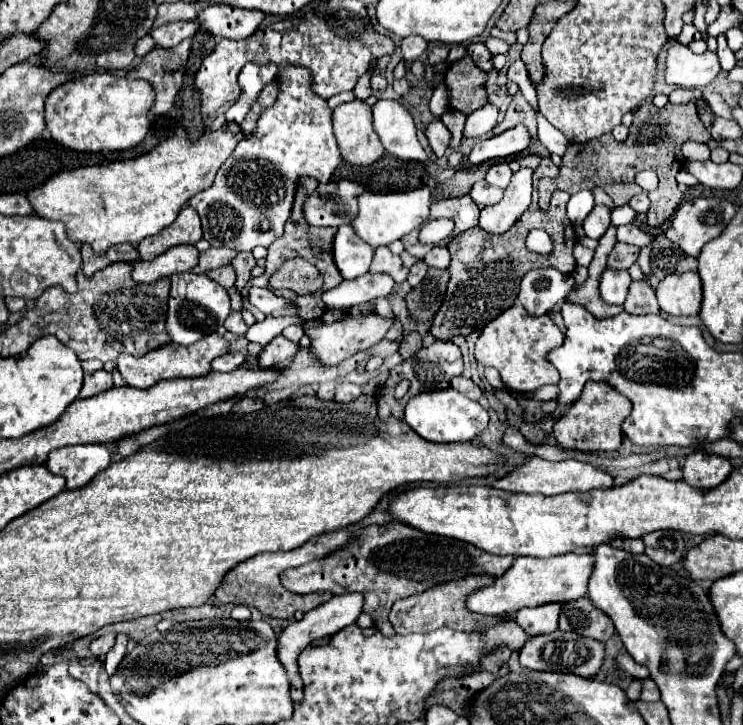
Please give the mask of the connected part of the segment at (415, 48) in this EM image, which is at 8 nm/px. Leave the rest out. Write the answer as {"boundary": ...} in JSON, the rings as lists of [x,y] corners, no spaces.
{"boundary":[[[412,35],[412,37],[404,37],[400,47],[402,47],[402,57],[404,57],[404,61],[410,61],[410,59],[418,59],[418,57],[426,51],[428,41],[424,41],[424,39],[418,37],[418,35]]]}

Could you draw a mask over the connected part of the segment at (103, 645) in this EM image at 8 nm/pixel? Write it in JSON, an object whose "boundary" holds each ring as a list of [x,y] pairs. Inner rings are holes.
{"boundary":[[[108,633],[108,635],[102,635],[102,637],[94,639],[94,641],[90,643],[92,655],[94,655],[94,657],[106,655],[106,653],[112,649],[112,645],[114,645],[114,637],[116,637],[116,633]]]}

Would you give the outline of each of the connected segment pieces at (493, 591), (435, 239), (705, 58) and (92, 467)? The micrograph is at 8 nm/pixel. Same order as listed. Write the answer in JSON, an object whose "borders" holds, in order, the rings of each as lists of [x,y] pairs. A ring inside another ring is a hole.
{"borders":[[[[576,551],[572,555],[560,555],[560,559],[524,559],[516,557],[514,565],[494,585],[484,587],[468,597],[468,609],[482,615],[516,613],[524,607],[540,607],[544,603],[568,603],[588,597],[588,579],[594,569],[594,555],[590,551]]],[[[434,219],[420,229],[420,241],[428,245],[438,245],[444,239],[448,239],[452,231],[454,231],[454,223],[450,219]]],[[[674,43],[668,49],[666,81],[684,89],[700,89],[712,83],[720,73],[718,55],[706,51],[702,55],[692,53],[688,47]]],[[[106,445],[64,447],[48,455],[46,467],[66,479],[68,489],[82,489],[112,463]]]]}

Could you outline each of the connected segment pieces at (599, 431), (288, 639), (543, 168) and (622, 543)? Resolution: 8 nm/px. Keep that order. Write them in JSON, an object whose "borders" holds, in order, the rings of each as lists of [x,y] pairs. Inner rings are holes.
{"borders":[[[[588,381],[580,399],[554,423],[554,439],[562,449],[576,451],[618,451],[622,443],[622,423],[630,415],[632,403],[606,381]]],[[[344,593],[344,595],[338,595],[338,597],[332,597],[330,601],[322,603],[320,607],[308,611],[302,621],[290,623],[290,625],[280,633],[278,655],[280,655],[280,661],[284,663],[284,667],[286,667],[286,671],[288,671],[288,677],[290,677],[290,681],[292,681],[292,699],[294,699],[294,703],[300,703],[300,701],[304,699],[302,679],[296,675],[296,671],[298,671],[298,665],[296,665],[298,653],[300,653],[312,639],[332,637],[332,635],[336,635],[338,631],[342,631],[344,627],[356,623],[356,619],[358,619],[360,613],[362,613],[362,607],[364,607],[364,595],[360,595],[360,593]]],[[[544,157],[540,161],[540,165],[534,169],[534,179],[540,179],[540,177],[556,177],[558,175],[558,167],[552,163],[550,157]]],[[[616,539],[610,545],[614,549],[622,549],[622,551],[630,551],[630,553],[644,553],[642,539]]]]}

